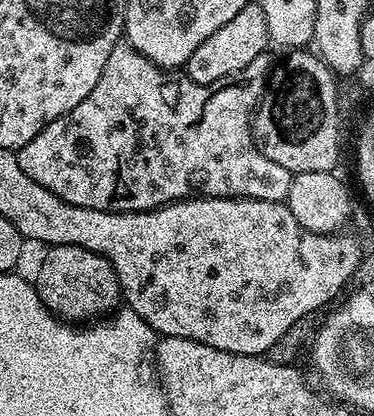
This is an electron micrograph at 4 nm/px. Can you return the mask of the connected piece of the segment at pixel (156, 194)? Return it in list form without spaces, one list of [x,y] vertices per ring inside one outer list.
[[[121,42],[115,47],[113,54],[109,54],[109,62],[105,62],[105,70],[101,70],[101,78],[97,78],[97,86],[89,90],[84,100],[77,102],[77,106],[73,106],[73,110],[69,110],[61,118],[46,124],[41,134],[33,138],[33,142],[18,149],[17,155],[21,170],[25,170],[25,174],[29,174],[33,182],[41,182],[45,190],[57,194],[57,198],[73,206],[89,206],[89,210],[105,210],[106,212],[148,212],[154,208],[162,208],[165,204],[174,204],[177,200],[190,200],[205,196],[234,196],[236,200],[286,201],[293,173],[285,170],[285,166],[277,166],[277,162],[263,156],[263,151],[255,143],[253,131],[253,117],[269,83],[273,67],[271,55],[270,51],[257,54],[257,58],[253,58],[253,62],[245,66],[245,70],[241,70],[235,76],[220,80],[217,84],[198,84],[186,74],[157,67],[152,60],[145,58],[136,48],[126,42]]]

